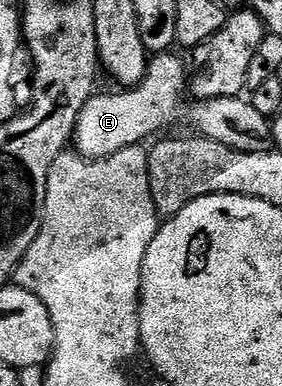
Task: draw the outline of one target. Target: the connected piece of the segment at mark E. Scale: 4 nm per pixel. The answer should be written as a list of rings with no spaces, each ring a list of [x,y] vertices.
[[[156,55],[148,63],[147,77],[137,85],[119,90],[116,96],[92,96],[77,118],[73,137],[74,147],[80,156],[86,156],[89,160],[103,160],[106,156],[117,154],[117,150],[139,146],[158,137],[162,128],[178,122],[179,92],[188,91],[189,68],[187,72],[186,66],[173,55]]]

